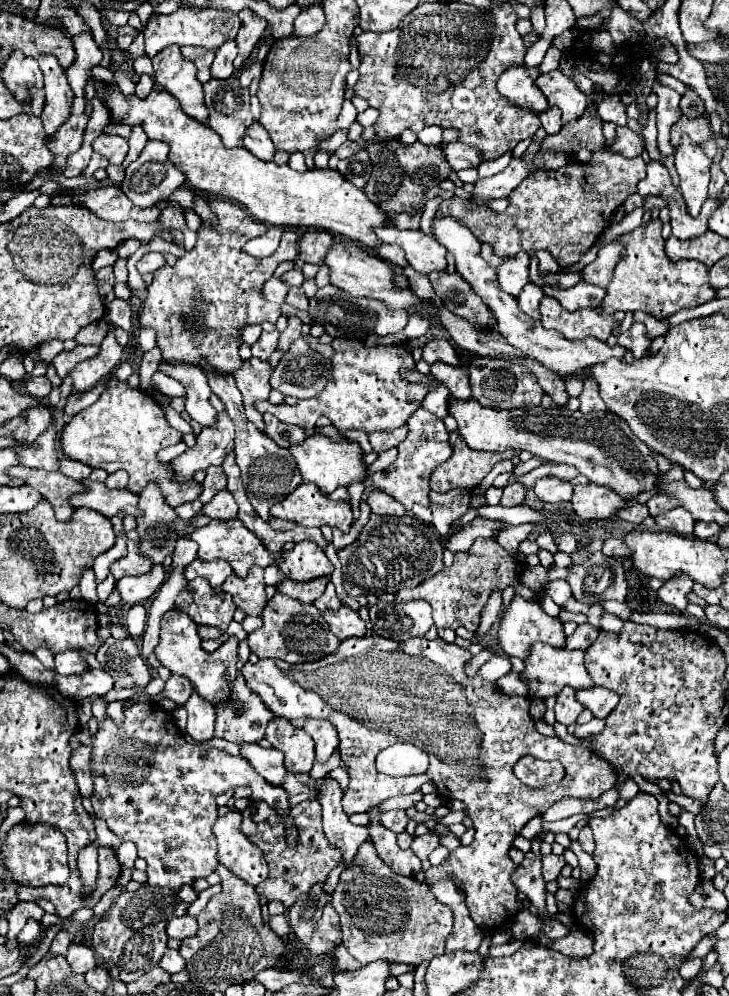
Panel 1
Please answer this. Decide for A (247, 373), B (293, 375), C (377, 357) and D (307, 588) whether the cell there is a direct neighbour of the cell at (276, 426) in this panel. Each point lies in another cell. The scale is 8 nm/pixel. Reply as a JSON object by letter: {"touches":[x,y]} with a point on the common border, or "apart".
{"A":{"touches":[264,422]},"B":"apart","C":{"touches":[283,421]},"D":"apart"}

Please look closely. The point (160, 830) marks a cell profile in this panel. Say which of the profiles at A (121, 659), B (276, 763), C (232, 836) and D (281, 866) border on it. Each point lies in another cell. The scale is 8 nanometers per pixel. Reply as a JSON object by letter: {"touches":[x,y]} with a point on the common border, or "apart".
{"A":"apart","B":{"touches":[257,772]},"C":{"touches":[215,840]},"D":{"touches":[274,809]}}

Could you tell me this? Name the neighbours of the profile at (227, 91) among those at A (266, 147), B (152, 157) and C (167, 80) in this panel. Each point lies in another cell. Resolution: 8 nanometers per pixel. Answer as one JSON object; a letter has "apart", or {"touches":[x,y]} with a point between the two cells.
{"A":{"touches":[245,132]},"B":"apart","C":{"touches":[205,104]}}

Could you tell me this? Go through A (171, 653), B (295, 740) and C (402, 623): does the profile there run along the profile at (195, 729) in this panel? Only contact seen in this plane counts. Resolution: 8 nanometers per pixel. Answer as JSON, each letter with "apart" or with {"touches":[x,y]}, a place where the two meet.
{"A":{"touches":[203,698]},"B":"apart","C":"apart"}

